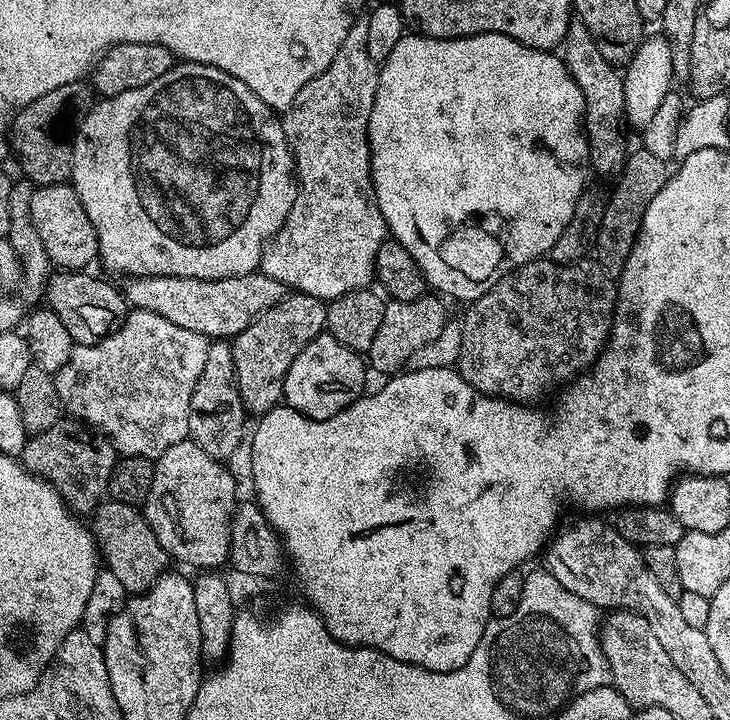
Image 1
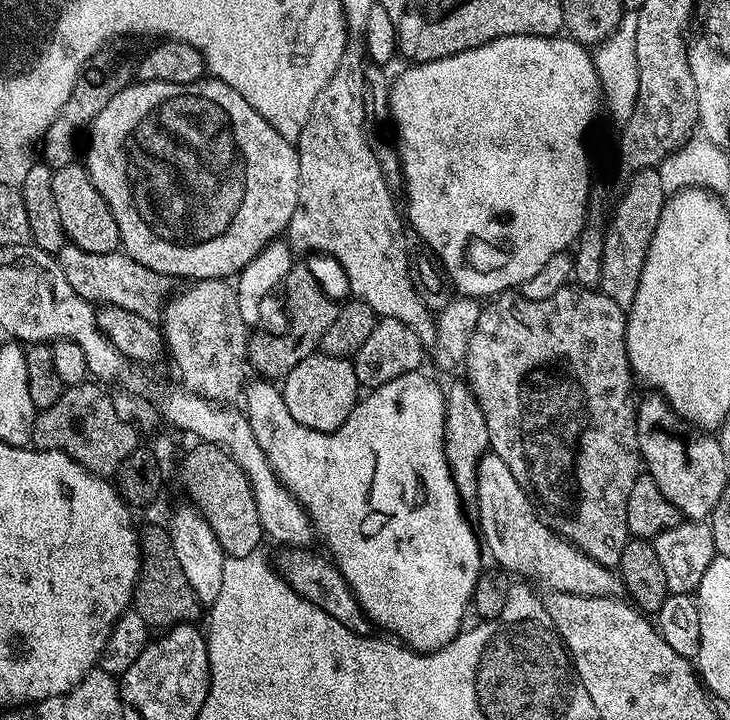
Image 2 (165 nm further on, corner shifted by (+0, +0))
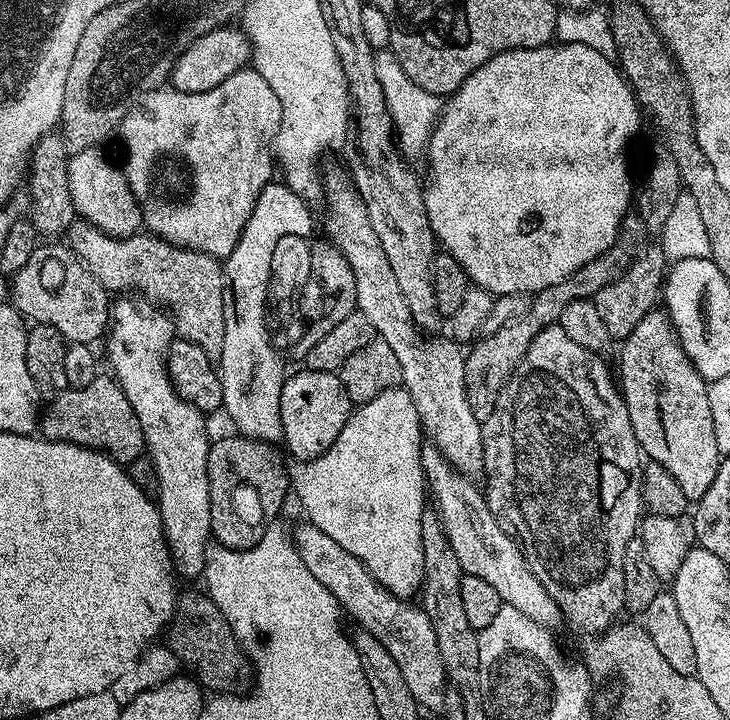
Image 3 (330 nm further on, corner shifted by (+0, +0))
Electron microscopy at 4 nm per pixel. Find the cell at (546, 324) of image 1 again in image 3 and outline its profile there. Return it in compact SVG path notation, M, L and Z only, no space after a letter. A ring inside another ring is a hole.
M559 323L552 324L549 328L544 328L534 338L534 342L530 346L530 350L522 358L520 365L514 370L514 374L504 384L499 394L496 395L496 403L492 406L492 413L490 418L482 421L482 450L484 451L484 471L482 473L483 479L488 479L488 488L483 489L485 498L488 499L488 509L490 514L494 514L494 518L498 522L498 526L502 526L502 530L506 530L506 534L512 537L520 546L521 552L524 554L524 561L528 564L528 569L534 574L534 578L538 578L538 582L542 582L542 586L546 586L546 590L550 594L550 598L554 598L556 607L559 608L561 617L566 621L570 627L578 632L592 632L588 634L599 634L604 632L607 628L611 628L616 616L619 612L625 611L624 607L624 559L626 558L626 546L631 540L637 539L640 521L642 519L642 501L640 499L640 469L642 467L642 453L640 451L640 443L634 434L634 426L630 426L630 414L628 407L624 401L624 397L618 387L617 381L608 373L608 368L604 365L603 355L591 352L586 346L578 346L578 342L574 342L574 338L570 338L570 334L566 334L566 330L560 328Z

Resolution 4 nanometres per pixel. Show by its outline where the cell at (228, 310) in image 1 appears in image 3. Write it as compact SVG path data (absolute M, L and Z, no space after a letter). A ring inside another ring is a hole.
M60 242L37 246L26 266L11 277L10 303L29 321L54 326L68 344L95 345L95 340L105 335L110 323L110 293L88 273L71 248L56 243Z

